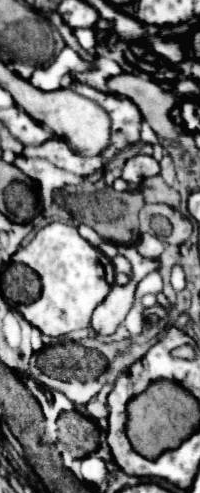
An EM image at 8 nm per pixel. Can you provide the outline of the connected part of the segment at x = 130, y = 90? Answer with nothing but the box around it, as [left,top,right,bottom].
[107,74,179,144]

